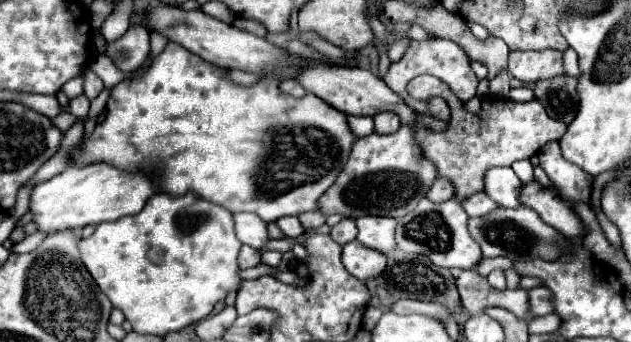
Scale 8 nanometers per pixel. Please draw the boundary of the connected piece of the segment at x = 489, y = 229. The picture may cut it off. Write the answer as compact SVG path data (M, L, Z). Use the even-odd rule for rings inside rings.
M527 206L497 208L495 214L489 214L485 218L469 218L469 232L473 234L473 240L481 246L483 256L487 258L505 256L517 262L533 258L557 260L569 250L569 240L559 230L553 230L553 226L545 224L539 214Z

